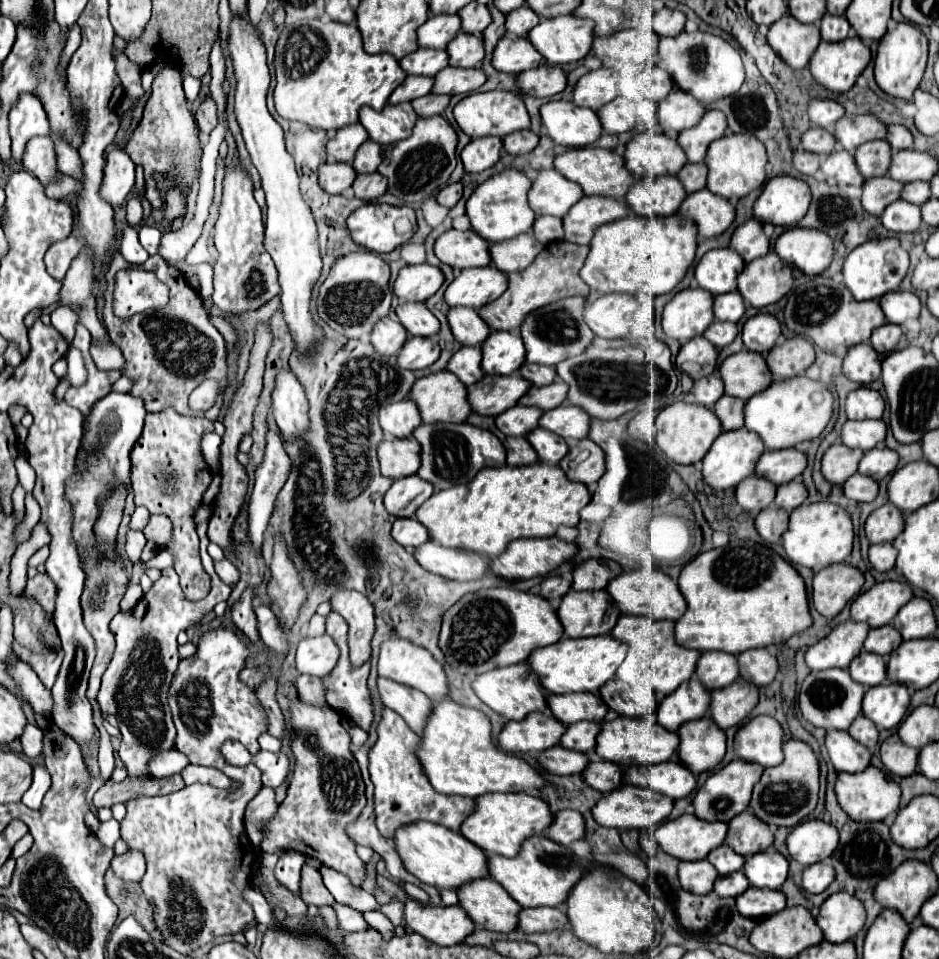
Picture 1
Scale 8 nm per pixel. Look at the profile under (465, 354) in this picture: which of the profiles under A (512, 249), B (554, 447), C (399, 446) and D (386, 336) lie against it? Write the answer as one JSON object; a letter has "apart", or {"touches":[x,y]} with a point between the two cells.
{"A":"apart","B":"apart","C":"apart","D":"apart"}

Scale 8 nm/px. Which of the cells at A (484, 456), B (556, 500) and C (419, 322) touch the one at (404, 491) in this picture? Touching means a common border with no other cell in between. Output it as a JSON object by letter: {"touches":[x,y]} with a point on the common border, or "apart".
{"A":{"touches":[427,481]},"B":{"touches":[423,502]},"C":"apart"}

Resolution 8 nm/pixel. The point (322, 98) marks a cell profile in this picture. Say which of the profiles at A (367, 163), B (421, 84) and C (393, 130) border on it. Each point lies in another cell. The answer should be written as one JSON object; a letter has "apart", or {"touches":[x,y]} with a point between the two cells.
{"A":"apart","B":{"touches":[396,87]},"C":{"touches":[372,108]}}

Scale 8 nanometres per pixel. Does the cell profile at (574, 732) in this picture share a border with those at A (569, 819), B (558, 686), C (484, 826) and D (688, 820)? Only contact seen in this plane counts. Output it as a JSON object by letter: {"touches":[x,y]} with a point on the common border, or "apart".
{"A":"apart","B":"apart","C":"apart","D":"apart"}

